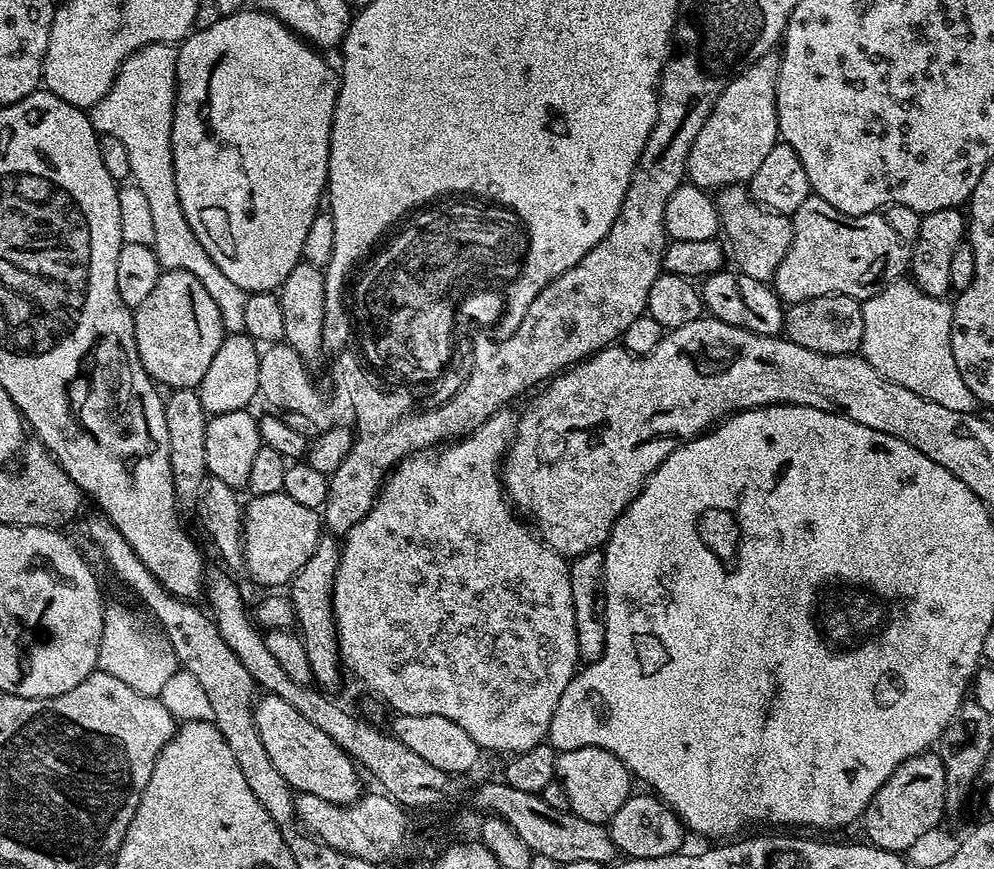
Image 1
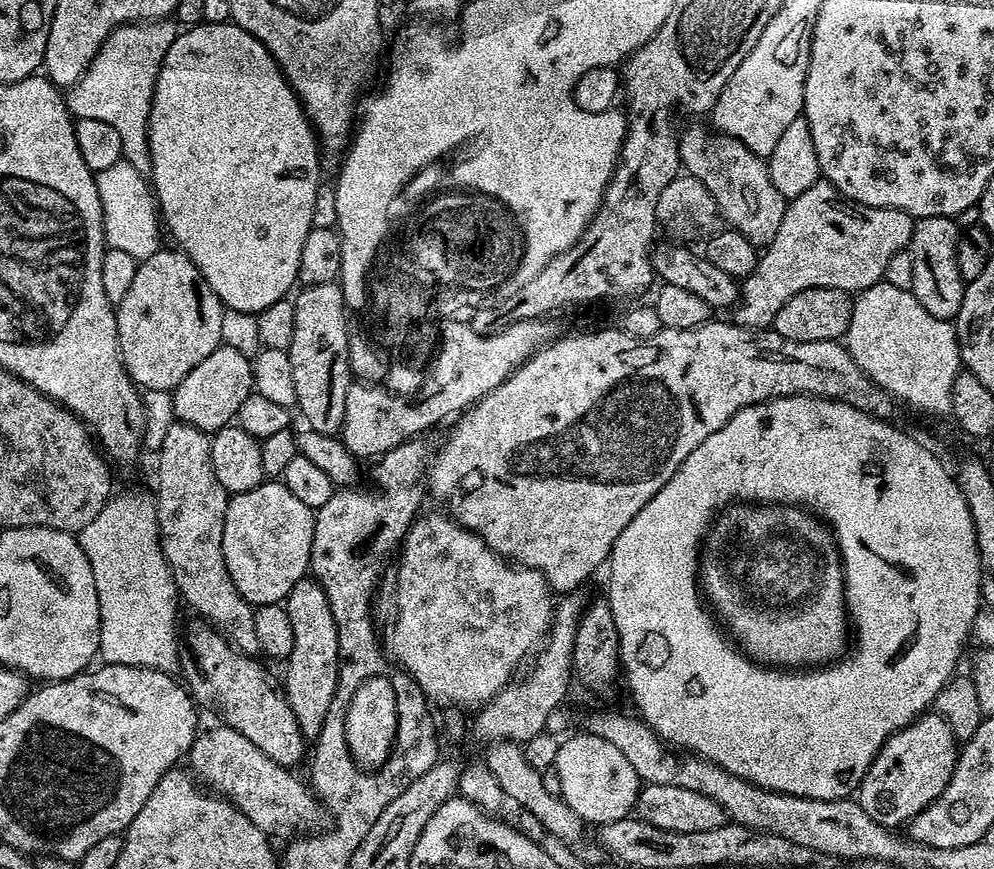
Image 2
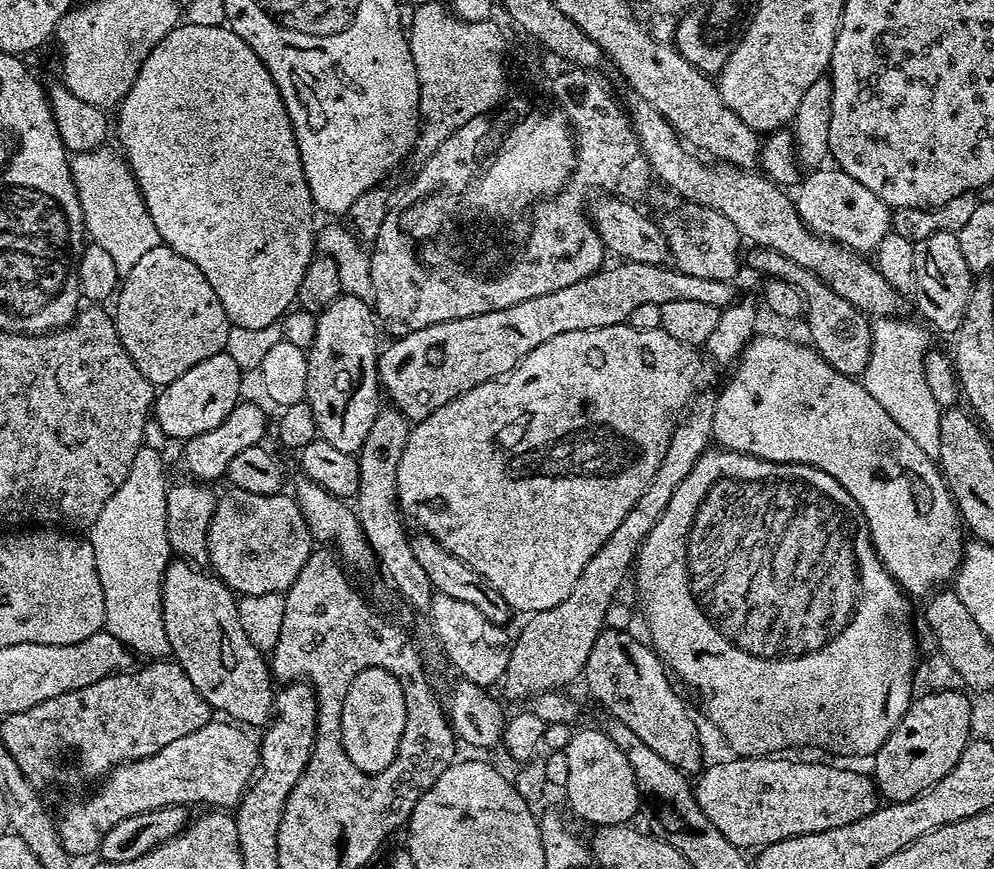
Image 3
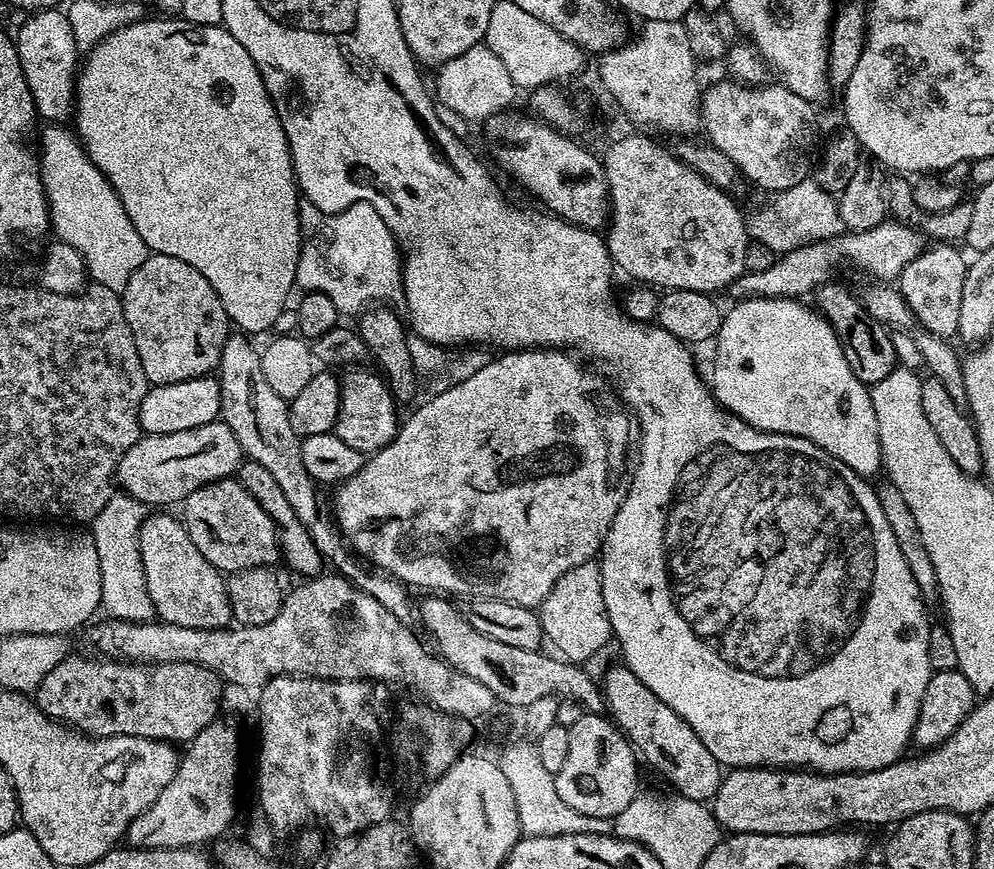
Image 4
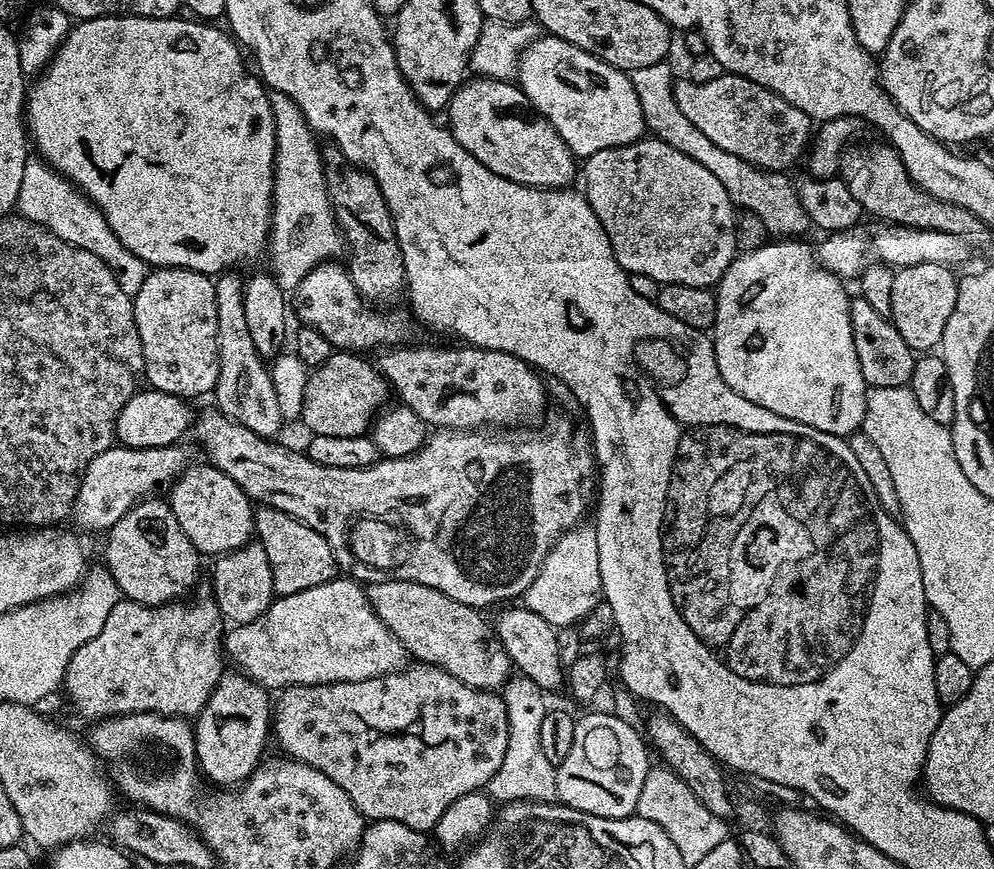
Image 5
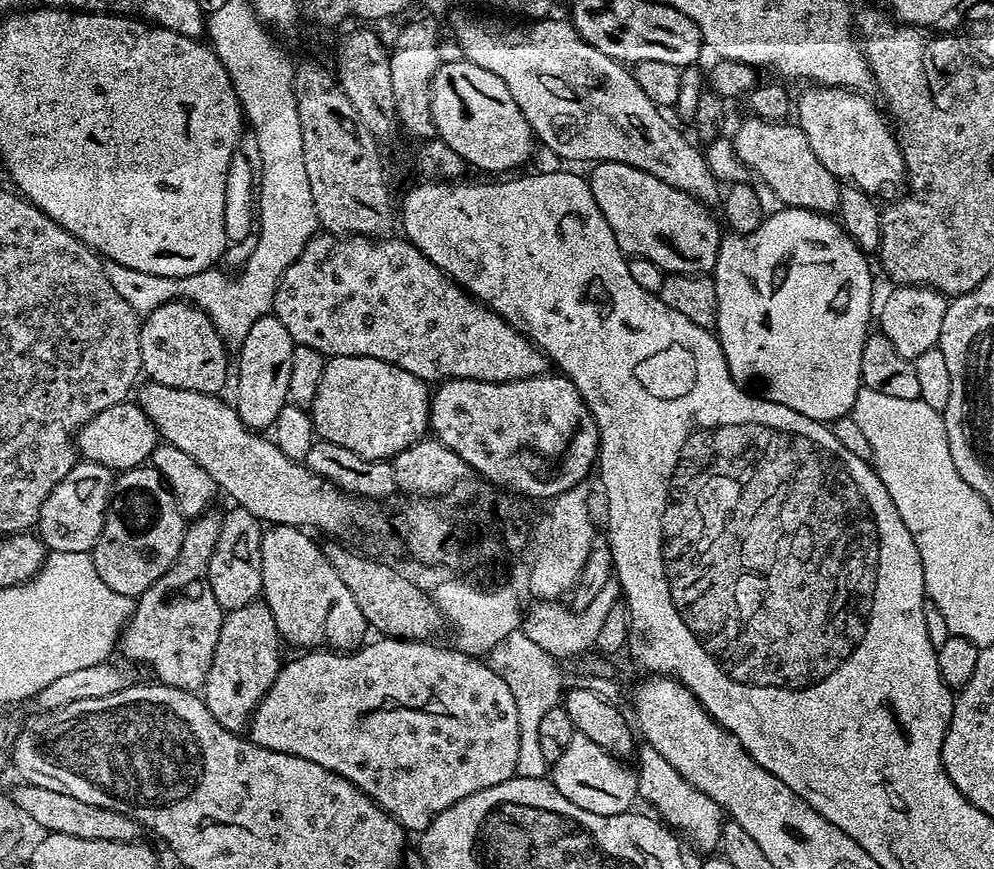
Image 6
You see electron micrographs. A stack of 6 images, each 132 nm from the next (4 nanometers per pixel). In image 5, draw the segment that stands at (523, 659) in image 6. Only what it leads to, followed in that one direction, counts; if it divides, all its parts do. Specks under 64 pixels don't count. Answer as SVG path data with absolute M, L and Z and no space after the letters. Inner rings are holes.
M512 674L502 687L506 718L508 719L508 741L506 742L506 758L502 758L502 766L498 766L498 774L489 782L487 795L493 801L509 800L547 800L557 799L556 769L557 765L546 758L542 751L542 718L550 711L544 705L546 693L528 676Z

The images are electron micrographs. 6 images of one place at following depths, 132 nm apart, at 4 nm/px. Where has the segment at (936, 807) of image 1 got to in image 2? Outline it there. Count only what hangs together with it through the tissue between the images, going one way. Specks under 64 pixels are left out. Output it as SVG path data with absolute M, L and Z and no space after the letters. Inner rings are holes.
M935 714L919 716L889 736L878 750L858 789L858 803L874 822L893 830L907 825L946 790L956 769L958 741L950 726Z

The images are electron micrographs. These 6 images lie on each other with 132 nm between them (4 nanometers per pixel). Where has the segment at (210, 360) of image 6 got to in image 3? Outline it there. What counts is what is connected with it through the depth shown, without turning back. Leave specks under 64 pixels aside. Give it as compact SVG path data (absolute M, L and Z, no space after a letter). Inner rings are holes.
M163 242L154 250L149 250L134 265L134 270L123 273L115 300L114 319L118 338L122 338L122 346L126 346L126 354L130 354L134 366L138 366L138 370L142 370L144 377L154 386L163 386L174 382L174 378L182 378L190 366L206 362L206 358L222 352L226 346L230 321L226 310L222 310L222 302L218 302L218 294L214 294L214 286L206 282L202 270L198 270L190 258L182 258L182 254Z

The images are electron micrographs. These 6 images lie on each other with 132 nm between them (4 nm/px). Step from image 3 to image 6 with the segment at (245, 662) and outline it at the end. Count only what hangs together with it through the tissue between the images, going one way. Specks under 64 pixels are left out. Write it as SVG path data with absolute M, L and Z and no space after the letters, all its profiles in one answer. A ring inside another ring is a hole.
M141 466L119 473L112 485L104 529L90 553L98 578L118 594L140 596L154 586L154 582L170 570L174 558L178 558L185 527L186 517L178 510L176 499L160 477L160 471Z

